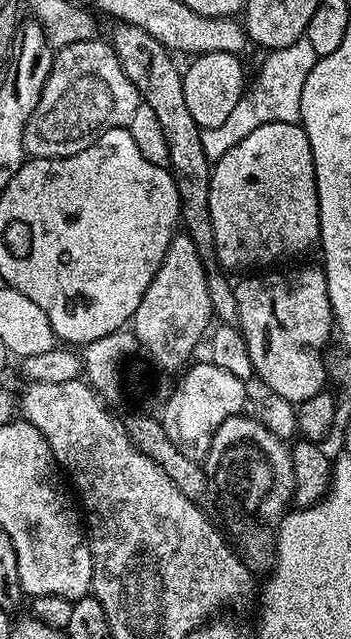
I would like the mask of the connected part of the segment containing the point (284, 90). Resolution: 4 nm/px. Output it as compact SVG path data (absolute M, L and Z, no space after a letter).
M304 38L292 42L292 46L275 48L265 53L266 61L258 68L258 73L253 73L244 95L240 102L236 102L232 114L220 126L202 129L201 145L204 146L204 154L211 162L224 158L236 142L248 138L252 130L259 126L268 126L268 122L288 122L296 124L301 121L300 94L304 94L304 82L308 82L308 74L312 74L314 63L320 59L316 50L312 50L312 42Z

